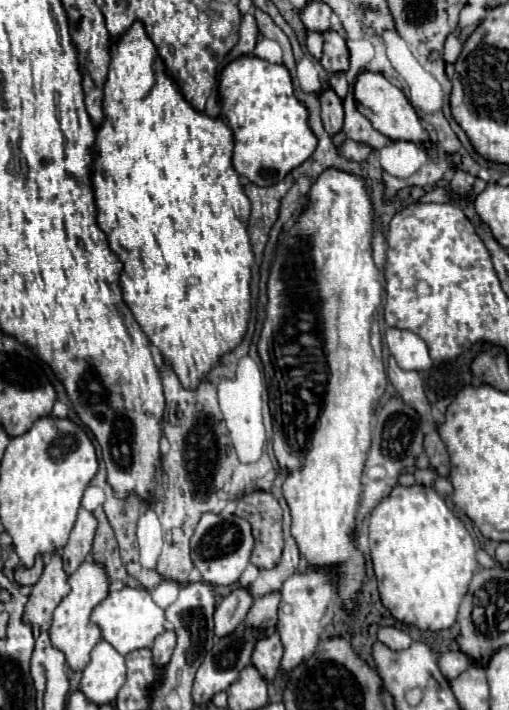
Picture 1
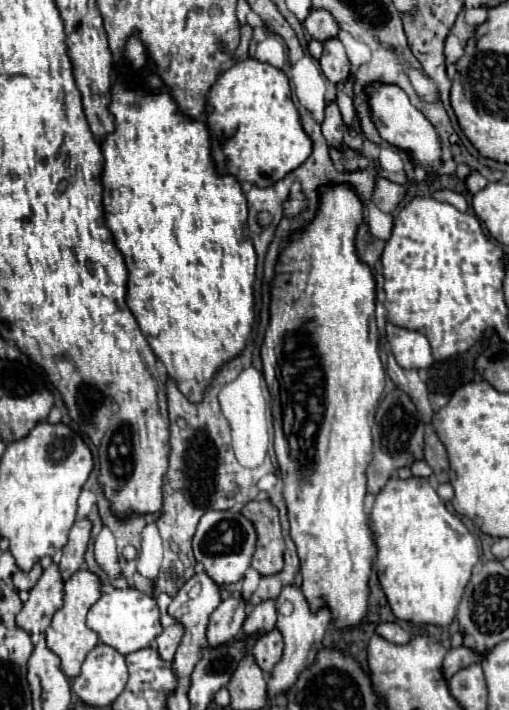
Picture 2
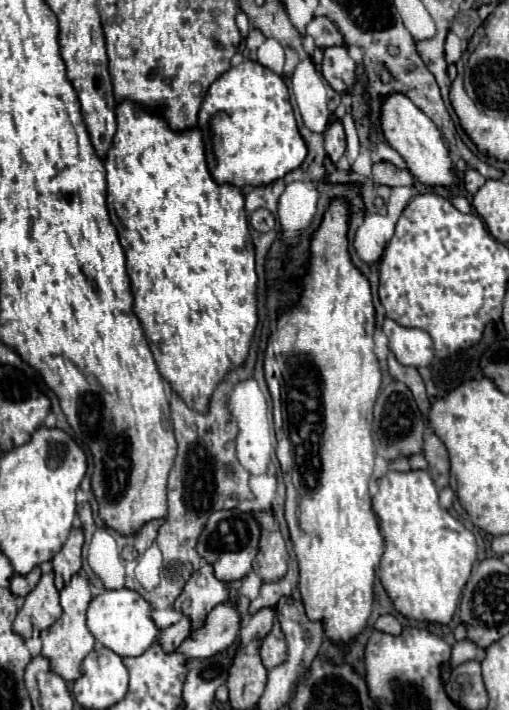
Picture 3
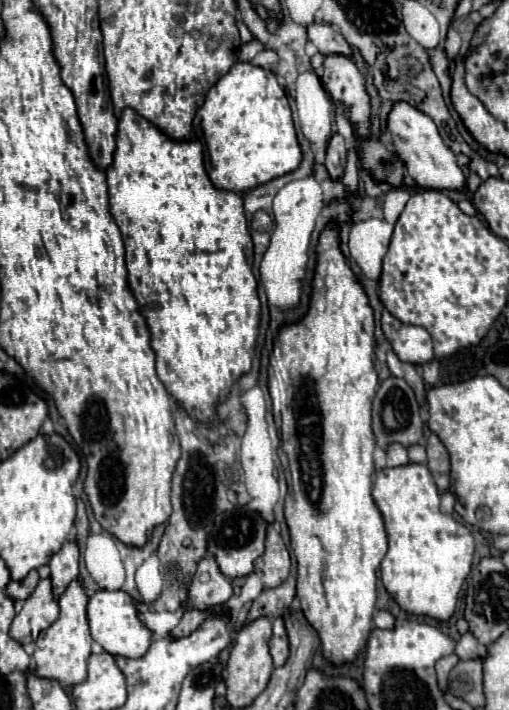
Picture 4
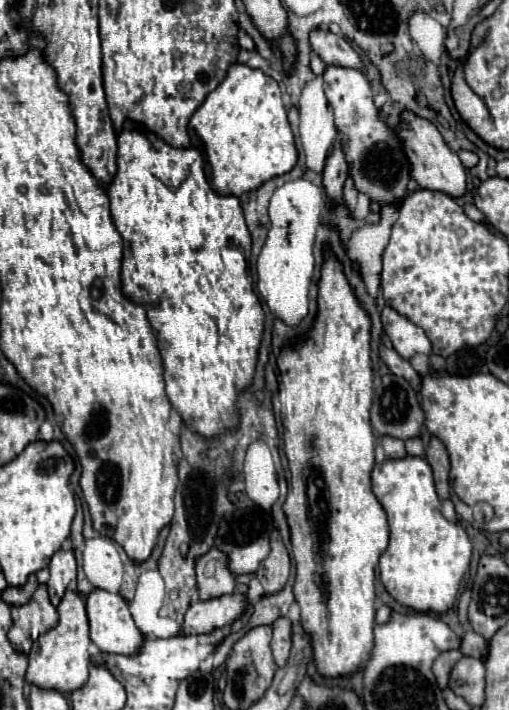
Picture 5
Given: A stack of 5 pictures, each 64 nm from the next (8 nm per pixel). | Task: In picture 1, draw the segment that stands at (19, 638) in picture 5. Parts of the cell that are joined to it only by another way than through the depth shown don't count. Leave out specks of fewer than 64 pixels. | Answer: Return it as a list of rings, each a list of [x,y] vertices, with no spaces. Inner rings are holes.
[[[54,554],[50,564],[46,564],[38,584],[32,586],[22,620],[32,628],[48,630],[54,610],[66,594],[68,594],[68,576],[64,574],[62,558]]]

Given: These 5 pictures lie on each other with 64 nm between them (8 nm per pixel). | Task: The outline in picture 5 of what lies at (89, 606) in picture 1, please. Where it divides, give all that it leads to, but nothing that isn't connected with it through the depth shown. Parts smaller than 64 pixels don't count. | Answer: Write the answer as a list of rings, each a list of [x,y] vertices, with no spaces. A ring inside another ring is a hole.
[[[68,590],[58,606],[60,622],[56,628],[42,634],[30,654],[28,654],[28,670],[26,670],[26,684],[34,684],[42,690],[56,690],[56,692],[74,692],[88,682],[88,668],[90,668],[90,636],[88,636],[88,616],[84,600],[78,592]]]

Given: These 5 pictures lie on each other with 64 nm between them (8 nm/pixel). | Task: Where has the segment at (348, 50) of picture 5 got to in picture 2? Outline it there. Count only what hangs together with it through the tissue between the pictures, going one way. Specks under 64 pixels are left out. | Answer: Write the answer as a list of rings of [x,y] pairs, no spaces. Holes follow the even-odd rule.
[[[312,10],[312,14],[304,22],[304,28],[318,42],[336,38],[338,36],[338,30],[340,30],[336,26],[336,20],[332,18],[332,14],[328,14],[326,10]]]

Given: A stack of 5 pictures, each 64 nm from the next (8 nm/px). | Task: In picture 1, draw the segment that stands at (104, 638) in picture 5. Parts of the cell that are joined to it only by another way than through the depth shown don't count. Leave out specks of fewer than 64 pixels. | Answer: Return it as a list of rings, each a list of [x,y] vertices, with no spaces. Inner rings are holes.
[[[124,586],[122,590],[110,592],[92,612],[90,624],[98,626],[102,638],[110,642],[122,656],[138,648],[150,648],[154,638],[164,632],[164,610],[154,604],[152,596],[144,588]]]

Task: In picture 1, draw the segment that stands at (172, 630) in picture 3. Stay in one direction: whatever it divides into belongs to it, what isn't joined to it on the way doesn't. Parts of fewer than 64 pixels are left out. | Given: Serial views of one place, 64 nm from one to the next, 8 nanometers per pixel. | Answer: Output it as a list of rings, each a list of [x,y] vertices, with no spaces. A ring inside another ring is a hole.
[[[166,630],[162,632],[156,640],[154,640],[154,646],[152,646],[152,656],[154,656],[154,662],[158,666],[164,666],[170,662],[170,656],[174,652],[174,646],[176,646],[176,634],[172,630]]]

